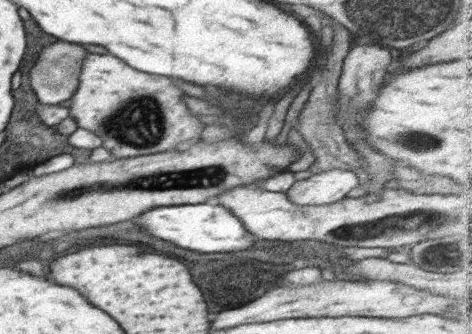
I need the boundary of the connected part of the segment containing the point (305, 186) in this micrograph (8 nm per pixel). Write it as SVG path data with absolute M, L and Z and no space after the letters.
M332 169L297 180L286 191L286 196L295 205L327 205L341 201L357 185L359 177L354 172Z

